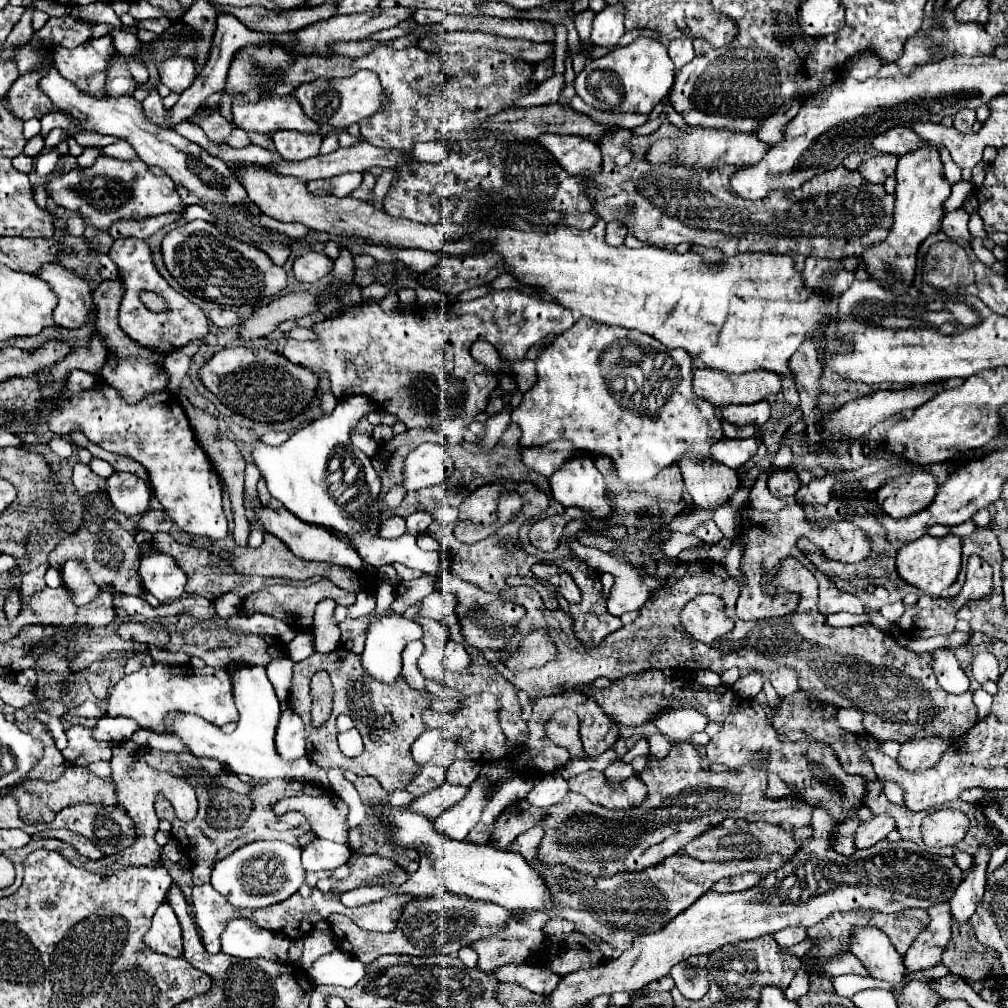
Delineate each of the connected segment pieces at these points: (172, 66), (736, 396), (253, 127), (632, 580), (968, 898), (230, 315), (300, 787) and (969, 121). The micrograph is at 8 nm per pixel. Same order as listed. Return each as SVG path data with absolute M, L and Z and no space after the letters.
M168 58L168 62L160 62L158 74L162 84L180 94L192 84L192 78L196 78L196 62L192 62L192 58Z
M695 367L694 392L714 404L716 408L728 404L756 404L780 392L780 376L768 370L748 374L717 373L708 368Z
M294 96L262 98L252 104L246 98L232 98L232 114L236 126L246 132L274 134L278 130L296 130L322 134L320 126L302 112Z
M576 538L568 540L570 548L576 552L580 560L584 560L590 568L598 572L610 572L614 576L614 588L608 598L608 612L612 616L622 616L632 610L640 610L644 602L658 590L658 580L642 572L640 568L634 568L630 564L618 562L616 558L596 550L582 546Z
M980 846L974 856L974 864L972 864L968 876L956 888L954 896L948 902L954 922L968 922L970 916L976 912L976 906L980 904L980 898L984 894L984 884L986 884L984 870L986 870L988 860L990 860L990 852L984 846Z
M216 308L216 310L212 310L208 314L208 320L218 328L232 328L232 326L236 326L236 312L224 310L224 308Z
M148 750L146 762L156 770L164 770L174 776L186 778L196 790L198 814L190 822L182 822L174 814L172 804L164 796L156 798L156 814L158 814L158 818L166 818L172 822L172 836L180 842L180 850L190 860L196 886L208 884L214 864L248 842L284 840L288 844L304 848L308 842L312 842L316 838L316 834L310 834L308 824L286 824L286 820L276 818L272 804L276 798L286 798L286 796L294 796L294 794L324 796L324 794L328 794L328 790L324 790L324 788L308 786L308 782L278 782L278 780L268 780L268 782L254 780L250 784L244 784L232 772L228 772L224 766L220 766L220 762L208 760L208 758L196 758L190 752Z
M966 108L966 110L960 110L960 112L954 116L954 126L956 126L960 132L970 132L974 120L976 120L976 112Z

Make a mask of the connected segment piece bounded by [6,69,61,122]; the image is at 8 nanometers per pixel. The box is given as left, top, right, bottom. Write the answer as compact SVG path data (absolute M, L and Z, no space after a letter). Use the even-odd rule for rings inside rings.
M38 69L19 76L8 90L7 110L22 122L36 118L40 120L43 115L61 111L55 107L51 100L38 87L39 81L43 77L43 70Z

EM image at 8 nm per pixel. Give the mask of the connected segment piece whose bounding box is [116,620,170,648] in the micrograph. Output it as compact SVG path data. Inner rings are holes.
M128 620L118 624L116 634L124 640L136 640L136 642L146 642L146 644L154 644L156 648L166 648L169 635L164 634L164 630L157 632L156 630L148 630L144 623L135 620Z

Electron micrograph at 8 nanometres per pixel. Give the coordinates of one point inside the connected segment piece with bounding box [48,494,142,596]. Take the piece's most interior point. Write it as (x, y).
(109, 552)

